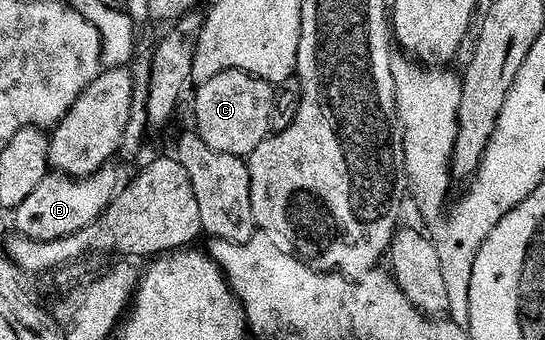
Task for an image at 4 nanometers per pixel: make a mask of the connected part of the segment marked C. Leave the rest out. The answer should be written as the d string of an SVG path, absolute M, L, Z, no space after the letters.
M231 69L210 79L195 91L197 93L194 129L207 145L214 147L214 151L248 151L269 136L273 128L273 114L277 112L276 89L269 81L243 73L241 69Z

